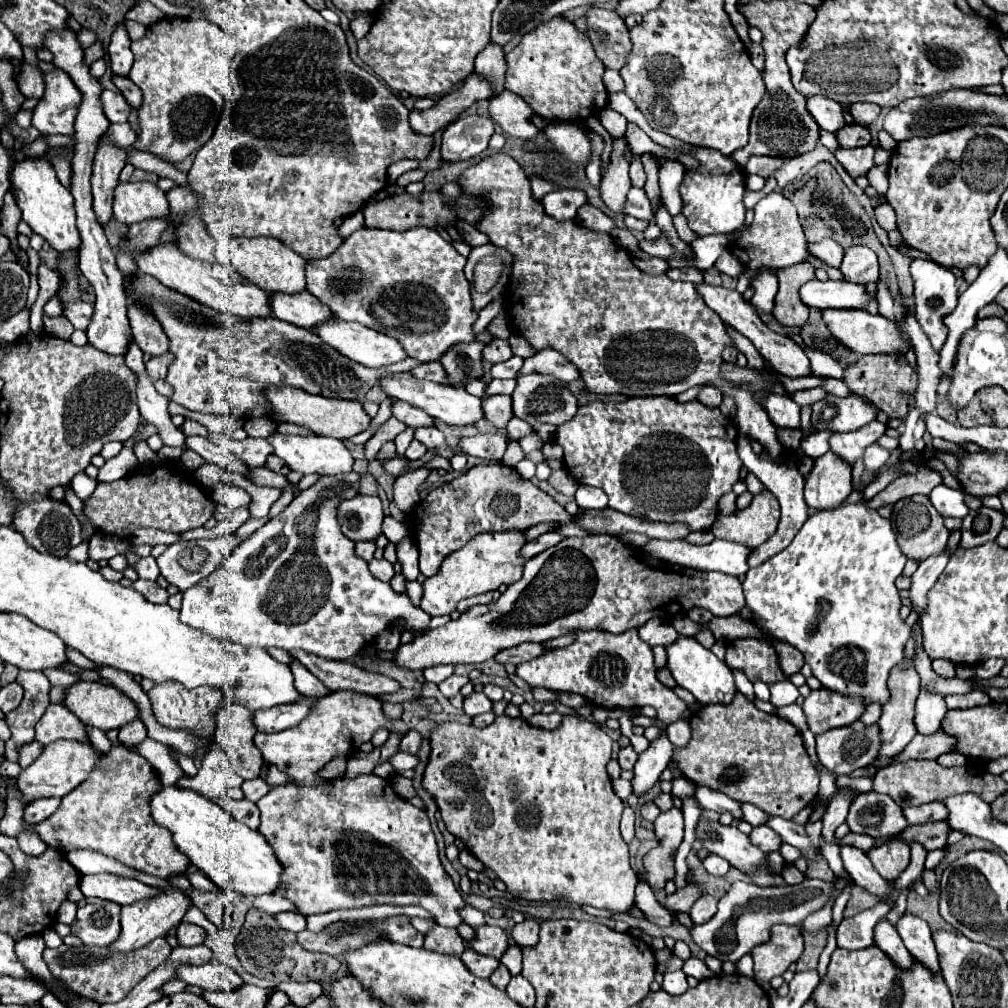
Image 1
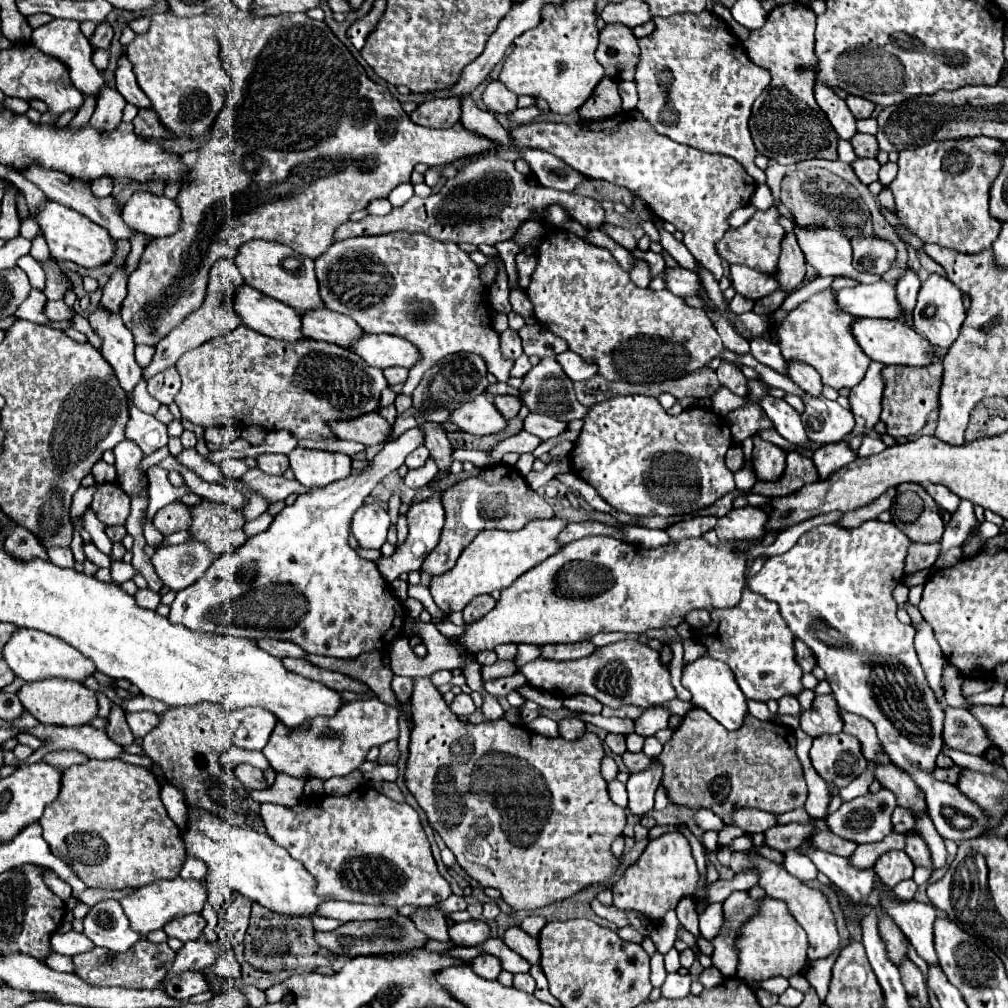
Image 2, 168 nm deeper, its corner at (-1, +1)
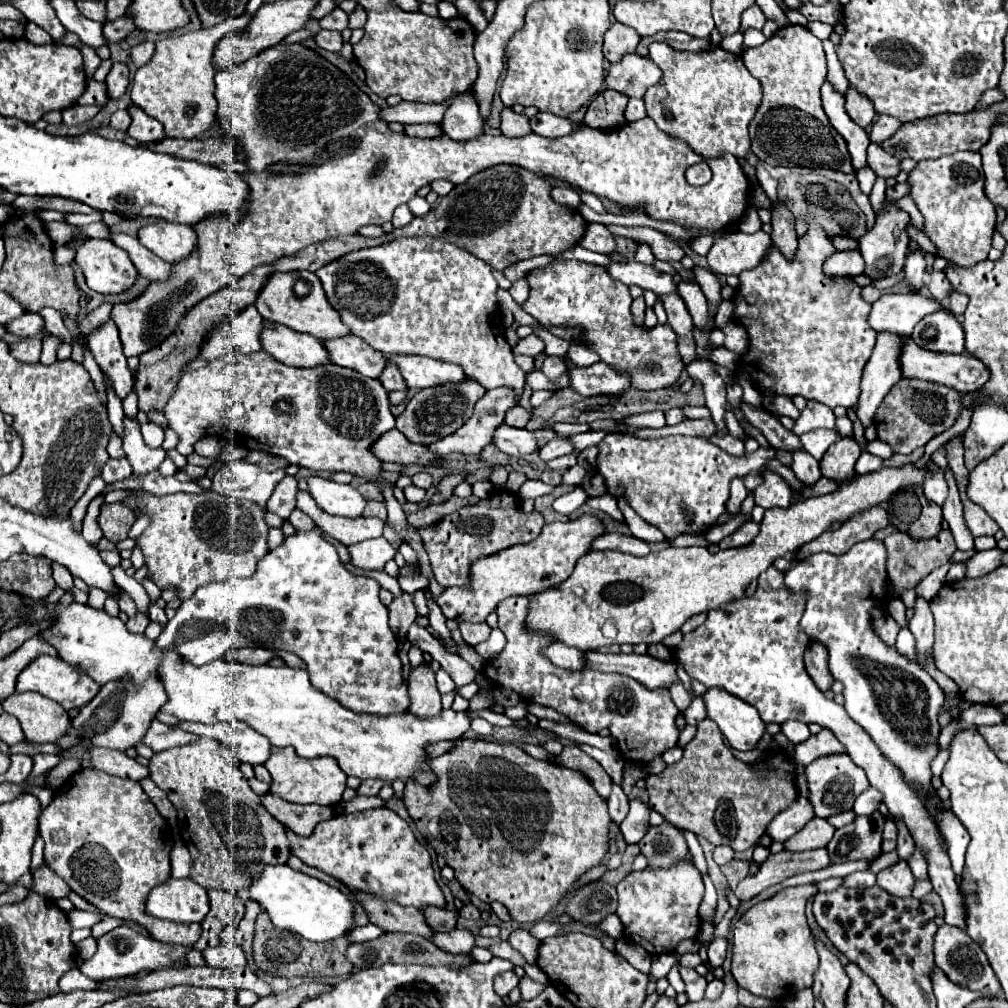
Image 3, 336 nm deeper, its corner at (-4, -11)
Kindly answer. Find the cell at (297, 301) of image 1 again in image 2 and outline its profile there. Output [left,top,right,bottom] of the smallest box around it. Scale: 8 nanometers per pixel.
[301,308,363,348]

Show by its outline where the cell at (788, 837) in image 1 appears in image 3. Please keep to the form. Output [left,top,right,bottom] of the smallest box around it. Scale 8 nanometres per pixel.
[842,870,876,888]

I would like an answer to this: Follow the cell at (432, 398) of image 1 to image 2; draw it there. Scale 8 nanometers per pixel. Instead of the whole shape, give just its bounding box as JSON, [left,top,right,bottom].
[449,396,507,436]

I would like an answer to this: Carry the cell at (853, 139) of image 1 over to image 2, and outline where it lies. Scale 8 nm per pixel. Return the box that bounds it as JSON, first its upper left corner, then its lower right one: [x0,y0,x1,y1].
[851,134,879,158]

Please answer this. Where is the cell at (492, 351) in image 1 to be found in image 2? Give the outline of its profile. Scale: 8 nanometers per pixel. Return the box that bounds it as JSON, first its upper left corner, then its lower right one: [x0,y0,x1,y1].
[501,328,523,360]

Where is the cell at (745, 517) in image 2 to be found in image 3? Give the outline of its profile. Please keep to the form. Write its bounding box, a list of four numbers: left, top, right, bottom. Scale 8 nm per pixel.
[718,520,760,548]

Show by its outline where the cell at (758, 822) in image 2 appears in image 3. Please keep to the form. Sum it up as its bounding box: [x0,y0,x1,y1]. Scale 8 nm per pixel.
[766,796,814,842]

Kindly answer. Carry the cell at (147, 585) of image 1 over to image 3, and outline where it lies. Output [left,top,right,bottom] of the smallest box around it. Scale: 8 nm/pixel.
[126,612,150,632]

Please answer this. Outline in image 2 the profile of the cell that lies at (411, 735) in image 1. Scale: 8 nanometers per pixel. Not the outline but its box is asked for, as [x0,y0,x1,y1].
[377,740,399,764]

